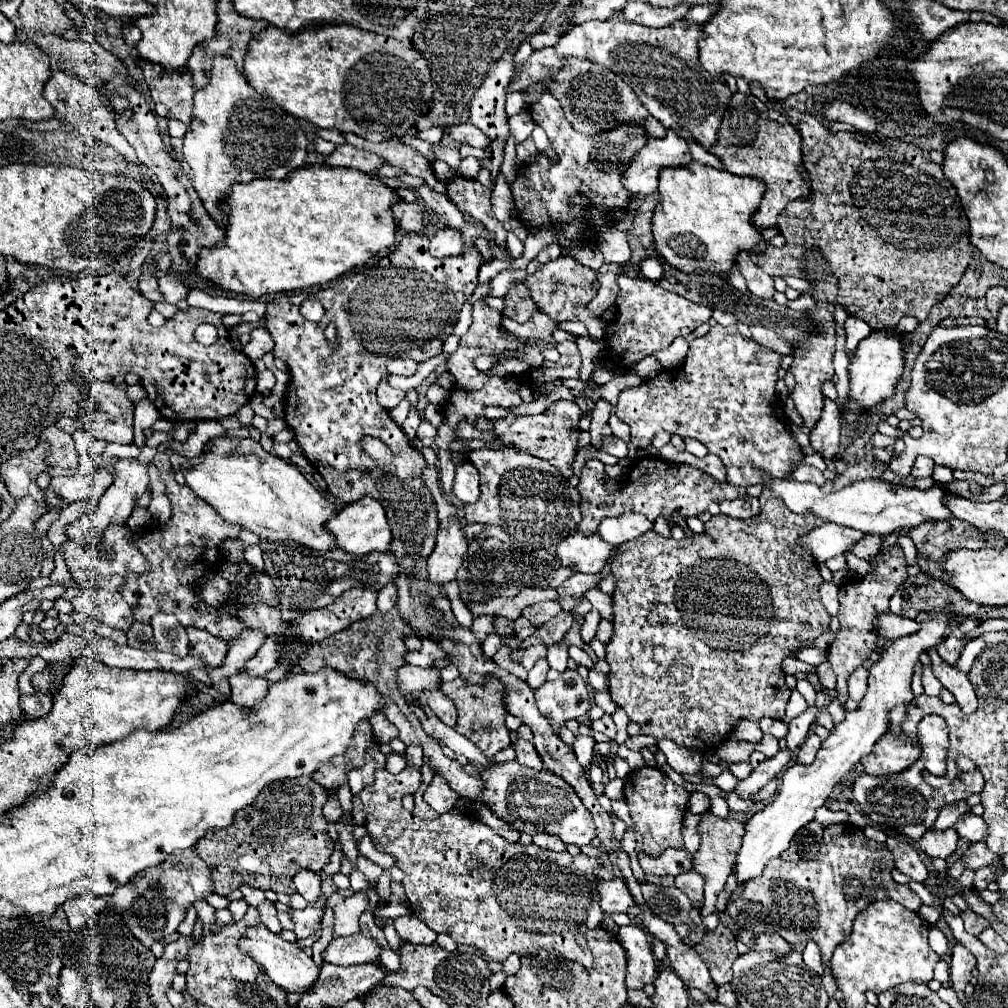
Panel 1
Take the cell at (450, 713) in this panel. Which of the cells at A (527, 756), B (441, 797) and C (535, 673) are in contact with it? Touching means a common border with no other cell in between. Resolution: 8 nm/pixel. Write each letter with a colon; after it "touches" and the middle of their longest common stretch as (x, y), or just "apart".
A: apart
B: apart
C: apart

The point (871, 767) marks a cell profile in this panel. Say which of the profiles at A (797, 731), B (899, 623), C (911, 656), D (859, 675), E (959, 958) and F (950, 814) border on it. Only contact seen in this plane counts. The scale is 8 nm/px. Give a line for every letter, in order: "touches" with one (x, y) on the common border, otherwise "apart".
A: apart
B: apart
C: touches (874, 746)
D: apart
E: apart
F: apart

